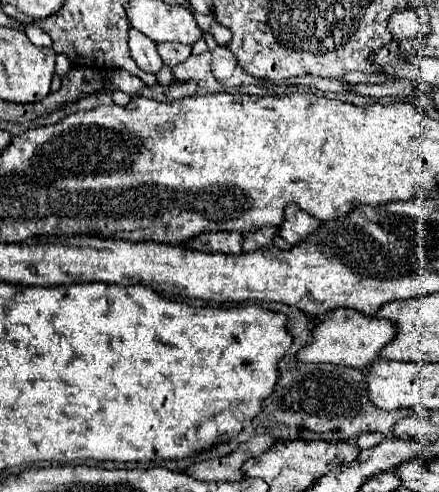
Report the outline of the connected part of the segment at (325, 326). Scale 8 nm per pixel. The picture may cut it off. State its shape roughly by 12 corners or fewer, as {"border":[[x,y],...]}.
{"border":[[334,309],[300,363],[364,371],[392,341],[386,319]]}

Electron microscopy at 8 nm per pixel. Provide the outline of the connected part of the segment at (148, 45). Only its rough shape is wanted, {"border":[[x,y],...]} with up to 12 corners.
{"border":[[130,29],[128,47],[136,65],[158,73],[164,65],[156,43]]}

